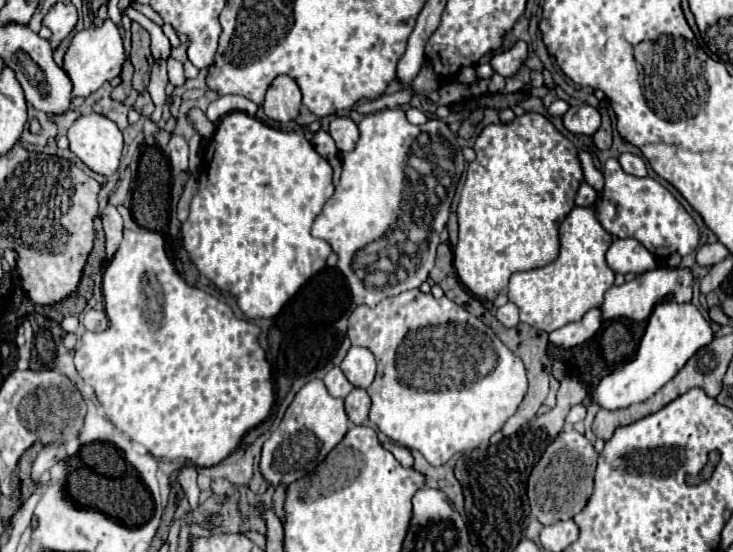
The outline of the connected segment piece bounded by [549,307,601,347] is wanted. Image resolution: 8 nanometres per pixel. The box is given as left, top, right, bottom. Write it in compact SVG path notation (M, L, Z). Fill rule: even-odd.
M593 307L583 315L581 321L567 323L549 333L549 341L561 347L575 347L585 343L591 335L595 335L601 327L601 307Z

